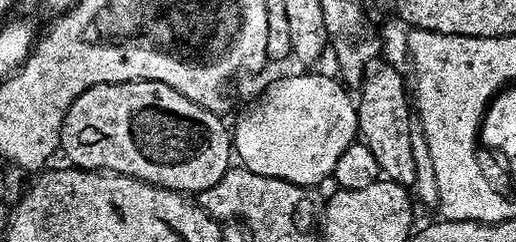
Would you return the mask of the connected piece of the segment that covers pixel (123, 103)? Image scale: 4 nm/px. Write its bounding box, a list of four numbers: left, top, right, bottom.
[60,80,233,194]

